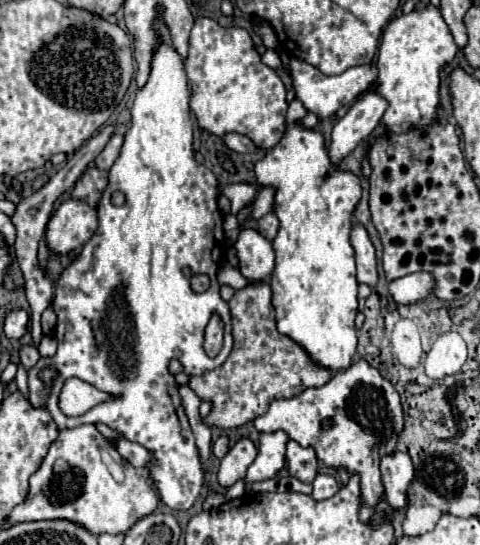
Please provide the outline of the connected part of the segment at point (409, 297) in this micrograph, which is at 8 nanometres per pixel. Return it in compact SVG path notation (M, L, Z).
M417 272L393 280L389 284L389 292L397 304L413 304L417 300L423 300L431 294L431 274Z

